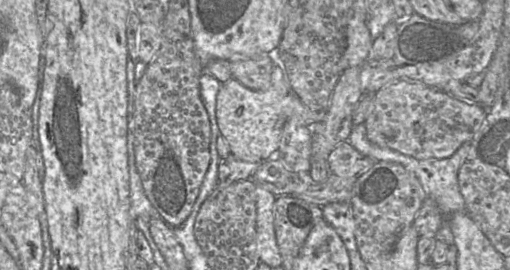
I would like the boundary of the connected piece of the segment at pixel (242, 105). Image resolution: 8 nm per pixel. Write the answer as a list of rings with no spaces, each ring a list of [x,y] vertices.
[[[280,65],[274,66],[271,86],[266,91],[247,88],[234,78],[222,83],[216,98],[216,119],[231,155],[249,163],[264,162],[275,157],[283,127],[288,120],[306,127],[315,123],[312,112],[293,91]]]

